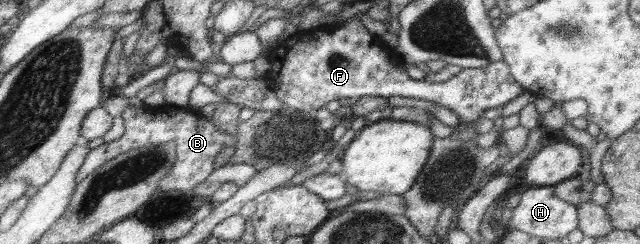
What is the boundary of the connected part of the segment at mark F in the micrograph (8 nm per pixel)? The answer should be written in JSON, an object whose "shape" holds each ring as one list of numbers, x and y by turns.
{"shape":[[353,17,337,27,325,24,321,29,297,31,268,53,270,68,265,75,277,99,285,107,313,114,326,103,348,97,352,100,364,95,377,97,411,97,434,102,451,110,461,123,479,120,487,109,502,106,525,90,513,81,509,67,503,60,485,67,462,68,451,78,438,83,425,79,411,79,405,72,401,56,368,33]]}

